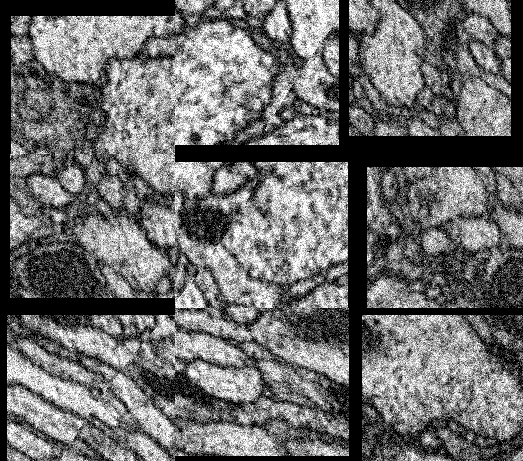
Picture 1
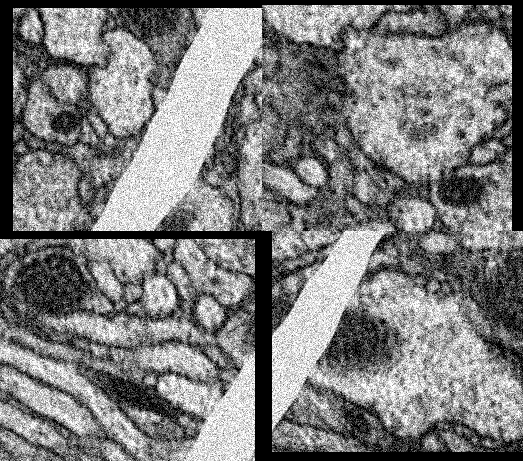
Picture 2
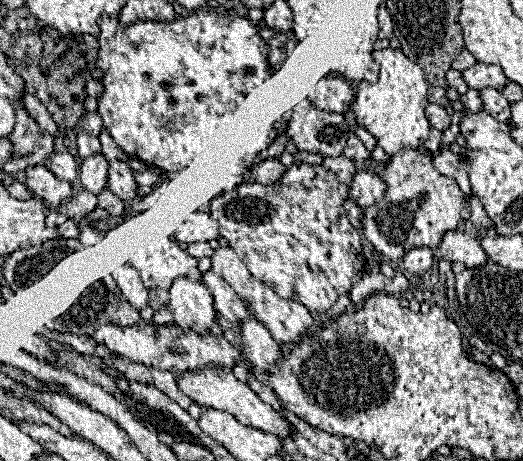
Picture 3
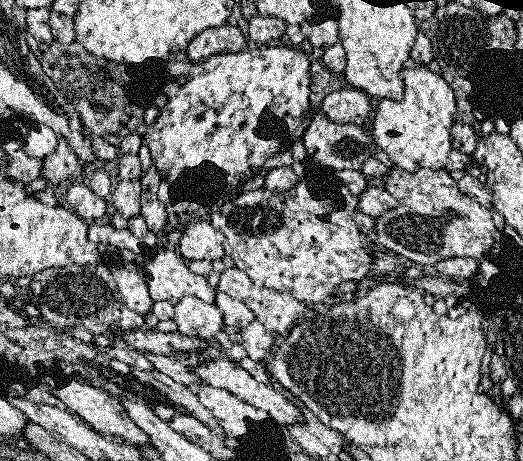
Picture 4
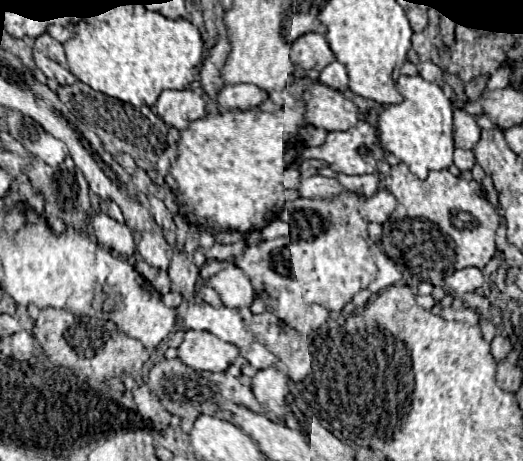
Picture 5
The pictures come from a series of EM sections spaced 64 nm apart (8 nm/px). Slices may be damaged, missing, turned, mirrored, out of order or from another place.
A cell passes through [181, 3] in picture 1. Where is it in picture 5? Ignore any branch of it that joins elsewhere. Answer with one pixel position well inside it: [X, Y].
[244, 97]

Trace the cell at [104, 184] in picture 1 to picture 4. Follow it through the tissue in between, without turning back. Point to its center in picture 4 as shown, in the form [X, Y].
[150, 207]

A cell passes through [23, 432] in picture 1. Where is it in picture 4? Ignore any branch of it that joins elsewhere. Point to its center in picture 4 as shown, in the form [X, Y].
[68, 428]

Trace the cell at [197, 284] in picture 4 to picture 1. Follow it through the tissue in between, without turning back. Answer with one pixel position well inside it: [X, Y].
[118, 241]

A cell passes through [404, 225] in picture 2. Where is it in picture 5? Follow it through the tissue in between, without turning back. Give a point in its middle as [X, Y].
[232, 283]

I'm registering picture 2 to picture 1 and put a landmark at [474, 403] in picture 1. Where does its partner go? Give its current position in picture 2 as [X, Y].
[478, 405]

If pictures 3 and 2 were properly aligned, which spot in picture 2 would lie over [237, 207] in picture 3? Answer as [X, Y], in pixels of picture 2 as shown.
[455, 190]

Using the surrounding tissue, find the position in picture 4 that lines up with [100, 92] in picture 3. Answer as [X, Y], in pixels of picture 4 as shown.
[149, 118]

